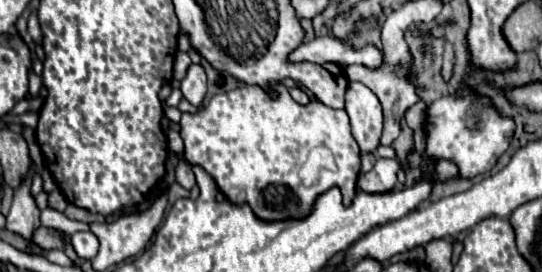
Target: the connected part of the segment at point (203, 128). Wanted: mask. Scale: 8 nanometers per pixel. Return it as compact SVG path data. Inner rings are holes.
M248 85L214 95L196 115L182 113L180 135L188 163L204 167L232 203L242 205L246 201L260 219L300 219L300 215L308 215L312 209L312 199L332 185L342 189L344 203L354 199L360 173L360 149L350 133L346 111L326 107L316 99L308 107L298 105L286 87L280 87L276 99L260 91L260 87ZM320 145L332 151L336 171L322 169L318 181L306 187L298 171L308 151Z

